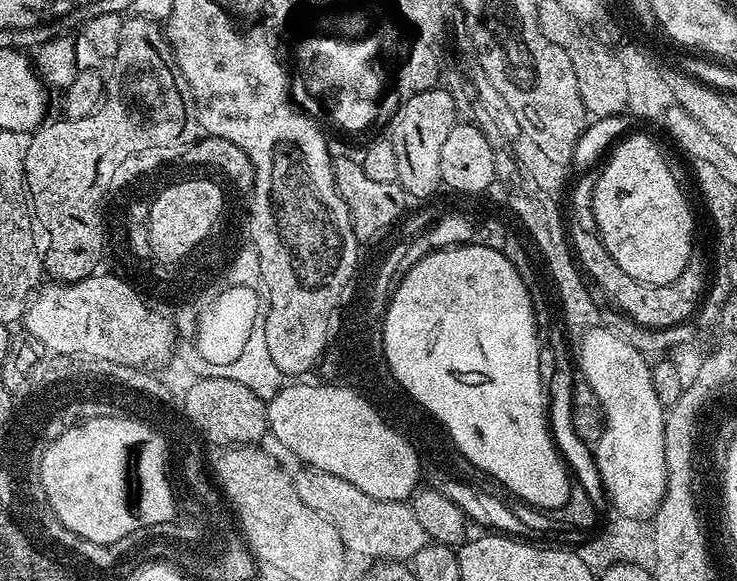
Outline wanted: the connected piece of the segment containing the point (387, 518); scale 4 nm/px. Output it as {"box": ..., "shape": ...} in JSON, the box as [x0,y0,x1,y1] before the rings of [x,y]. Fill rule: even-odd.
{"box":[291,468,430,562],"shape":[[[312,468],[312,474],[297,474],[293,471],[291,477],[298,498],[302,498],[310,510],[321,515],[328,523],[334,522],[340,527],[344,539],[353,540],[354,548],[361,548],[364,544],[378,562],[411,561],[412,556],[422,550],[422,546],[430,543],[426,530],[422,530],[418,518],[414,518],[411,503],[375,500],[370,498],[370,494],[362,494],[358,486],[350,486],[346,478],[338,478],[317,468]]]}

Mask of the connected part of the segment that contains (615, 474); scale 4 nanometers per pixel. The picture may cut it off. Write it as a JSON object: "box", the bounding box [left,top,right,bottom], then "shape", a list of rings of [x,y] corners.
{"box":[578,370,666,519],"shape":[[[618,370],[578,372],[604,411],[604,429],[600,432],[600,441],[594,444],[594,455],[604,483],[604,493],[608,495],[608,504],[627,517],[646,519],[658,510],[666,490],[666,405],[658,402],[650,374]]]}

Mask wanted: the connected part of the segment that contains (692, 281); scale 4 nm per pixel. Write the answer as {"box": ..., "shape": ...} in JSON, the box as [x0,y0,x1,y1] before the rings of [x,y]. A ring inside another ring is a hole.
{"box":[570,224,706,328],"shape":[[[576,224],[572,228],[571,225],[570,247],[575,259],[578,261],[583,275],[593,285],[596,283],[604,291],[605,298],[618,311],[625,312],[631,323],[641,324],[643,328],[665,328],[691,321],[693,319],[691,316],[697,315],[698,305],[706,292],[704,260],[700,254],[692,255],[688,260],[688,265],[682,270],[682,274],[678,274],[678,278],[674,278],[674,282],[665,284],[638,282],[634,278],[630,278],[630,274],[626,274],[622,270],[622,266],[618,266],[618,262],[614,262],[614,258],[610,258],[599,235],[591,227],[588,228],[583,228],[580,224]]]}

